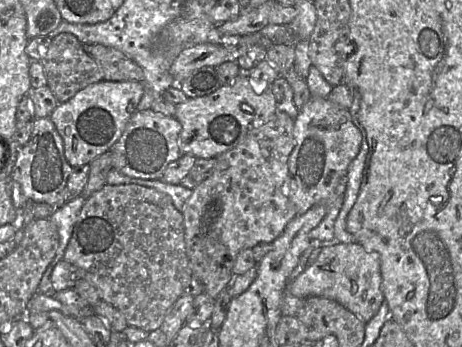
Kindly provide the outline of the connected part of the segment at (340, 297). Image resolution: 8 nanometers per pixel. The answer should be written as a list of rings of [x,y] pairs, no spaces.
[[[334,240],[331,243],[321,244],[323,244],[322,250],[317,260],[308,265],[294,281],[288,282],[286,290],[301,299],[324,297],[336,301],[366,324],[378,313],[384,301],[378,256],[366,251],[359,243],[340,243]]]

